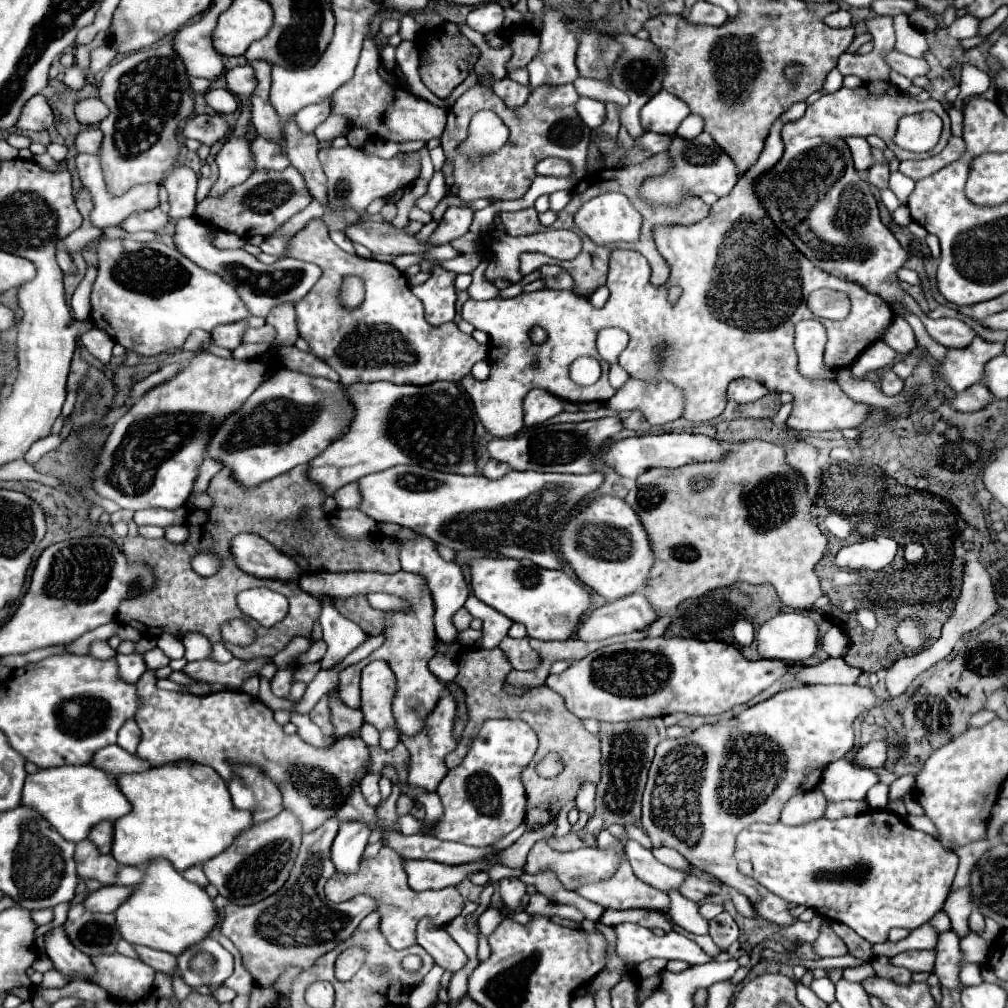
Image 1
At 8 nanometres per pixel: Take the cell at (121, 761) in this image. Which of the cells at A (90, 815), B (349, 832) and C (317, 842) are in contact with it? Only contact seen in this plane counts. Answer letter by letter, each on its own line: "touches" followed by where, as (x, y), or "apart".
A: touches (105, 769)
B: apart
C: apart

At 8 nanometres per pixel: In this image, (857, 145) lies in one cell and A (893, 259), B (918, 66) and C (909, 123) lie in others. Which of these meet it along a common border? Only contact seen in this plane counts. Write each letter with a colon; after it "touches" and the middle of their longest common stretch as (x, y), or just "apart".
A: touches (850, 151)
B: apart
C: apart

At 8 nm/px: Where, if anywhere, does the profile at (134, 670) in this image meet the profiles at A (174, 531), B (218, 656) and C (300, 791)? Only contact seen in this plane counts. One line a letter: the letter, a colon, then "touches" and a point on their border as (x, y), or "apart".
A: apart
B: apart
C: touches (141, 676)

